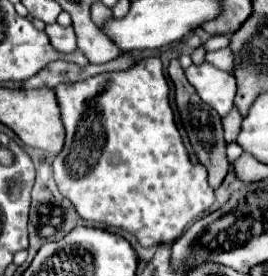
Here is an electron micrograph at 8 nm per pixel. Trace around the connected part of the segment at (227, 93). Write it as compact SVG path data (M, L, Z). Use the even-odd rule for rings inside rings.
M205 61L201 65L187 67L185 77L197 89L199 97L203 101L207 101L207 105L211 105L221 117L231 111L233 99L237 93L237 83L235 83L233 75L229 75Z

